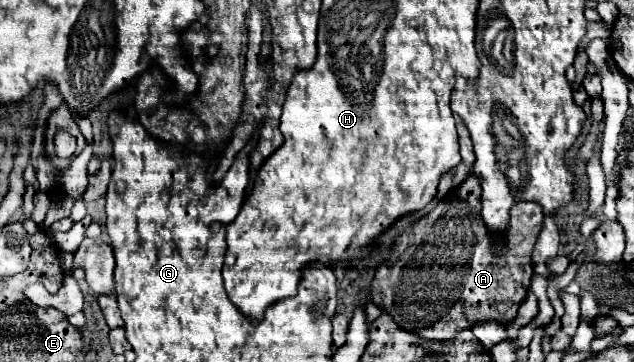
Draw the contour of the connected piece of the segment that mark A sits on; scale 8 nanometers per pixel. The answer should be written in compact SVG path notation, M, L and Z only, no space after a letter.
M470 175L452 195L436 205L436 209L418 221L412 233L398 237L392 261L376 271L370 301L390 313L394 321L408 331L418 333L422 339L448 341L458 331L472 327L478 321L506 321L516 317L518 305L528 293L532 271L532 249L542 229L542 207L538 203L516 203L510 211L512 227L508 231L510 253L504 257L494 257L490 251L490 235L480 217L480 183L476 175Z

